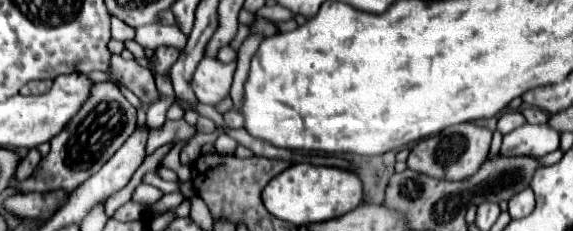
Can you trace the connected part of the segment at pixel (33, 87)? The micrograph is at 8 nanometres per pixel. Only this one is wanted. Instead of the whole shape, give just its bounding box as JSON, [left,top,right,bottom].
[21,80,51,94]

